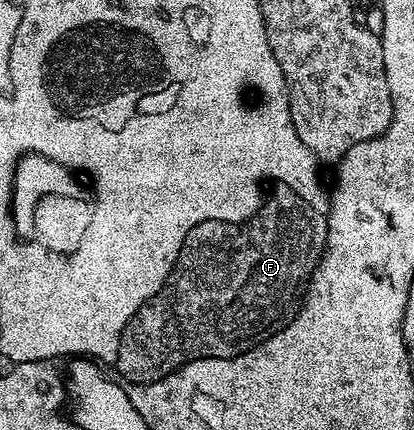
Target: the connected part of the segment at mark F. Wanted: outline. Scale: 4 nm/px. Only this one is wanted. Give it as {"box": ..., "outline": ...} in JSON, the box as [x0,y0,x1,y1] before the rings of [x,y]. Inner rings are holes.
{"box":[116,186,326,386],"outline":[[[282,186],[277,189],[270,197],[261,201],[257,212],[251,215],[249,220],[241,222],[231,222],[229,220],[209,220],[200,222],[200,226],[192,226],[186,229],[184,246],[174,263],[174,269],[171,270],[169,278],[164,282],[164,286],[136,314],[126,323],[126,329],[122,332],[120,346],[116,353],[118,359],[117,375],[123,381],[131,380],[134,384],[145,386],[154,384],[158,380],[164,380],[168,374],[172,374],[182,365],[199,360],[200,358],[228,358],[236,356],[239,352],[247,352],[249,348],[262,344],[272,334],[276,334],[284,326],[288,326],[290,321],[298,314],[299,308],[302,307],[302,298],[304,289],[310,282],[310,276],[314,272],[314,267],[322,259],[322,252],[326,248],[326,218],[323,213],[317,212],[312,205],[307,204],[306,197],[301,196],[298,192],[293,192],[288,187]]]}

